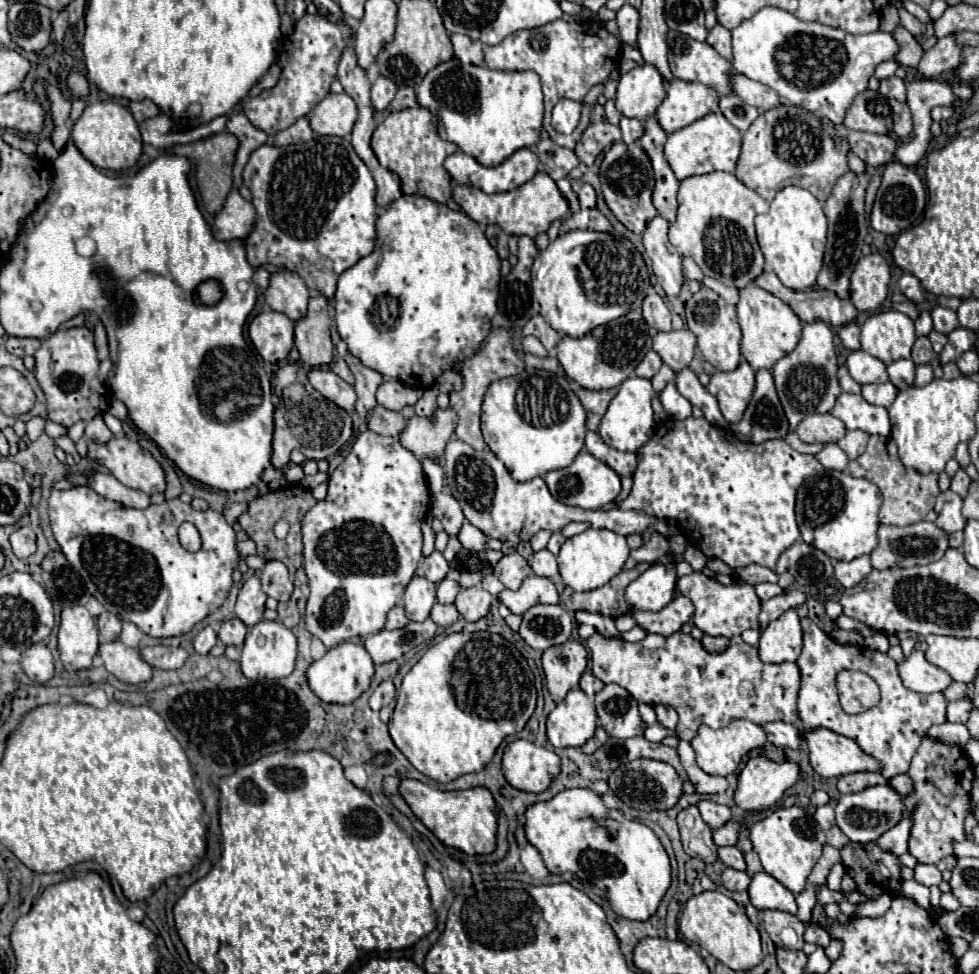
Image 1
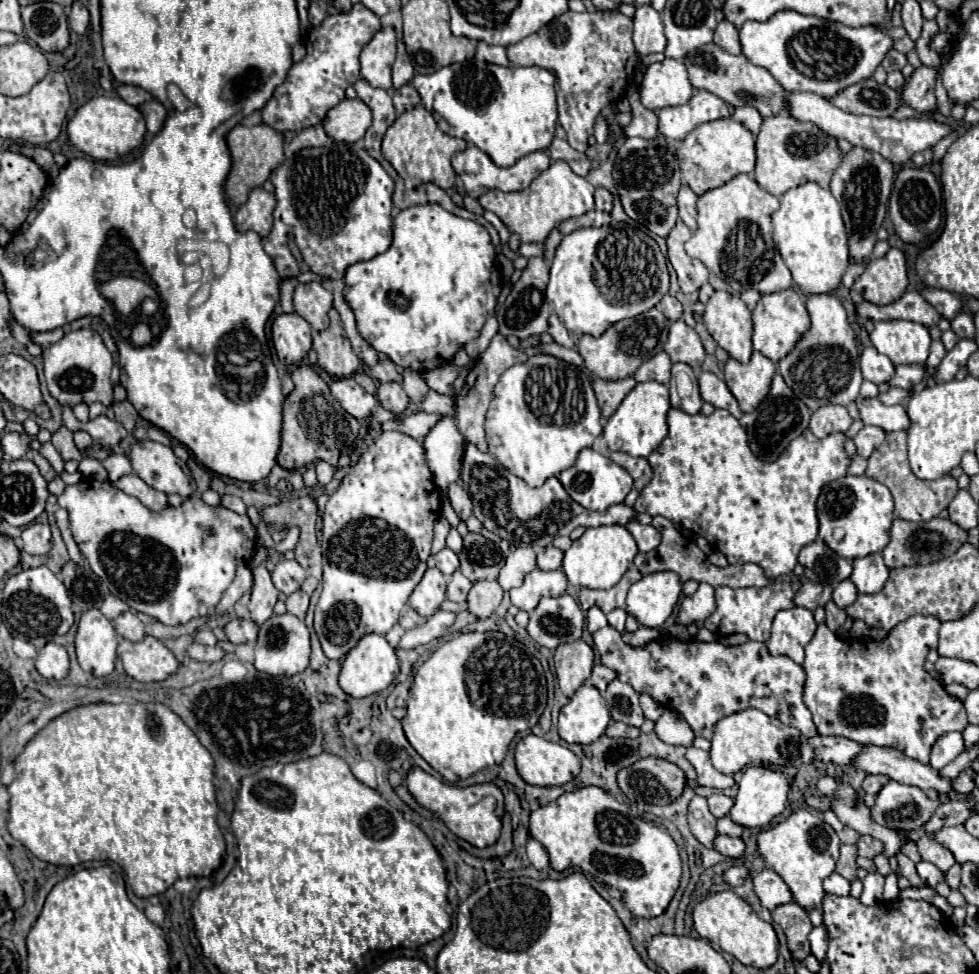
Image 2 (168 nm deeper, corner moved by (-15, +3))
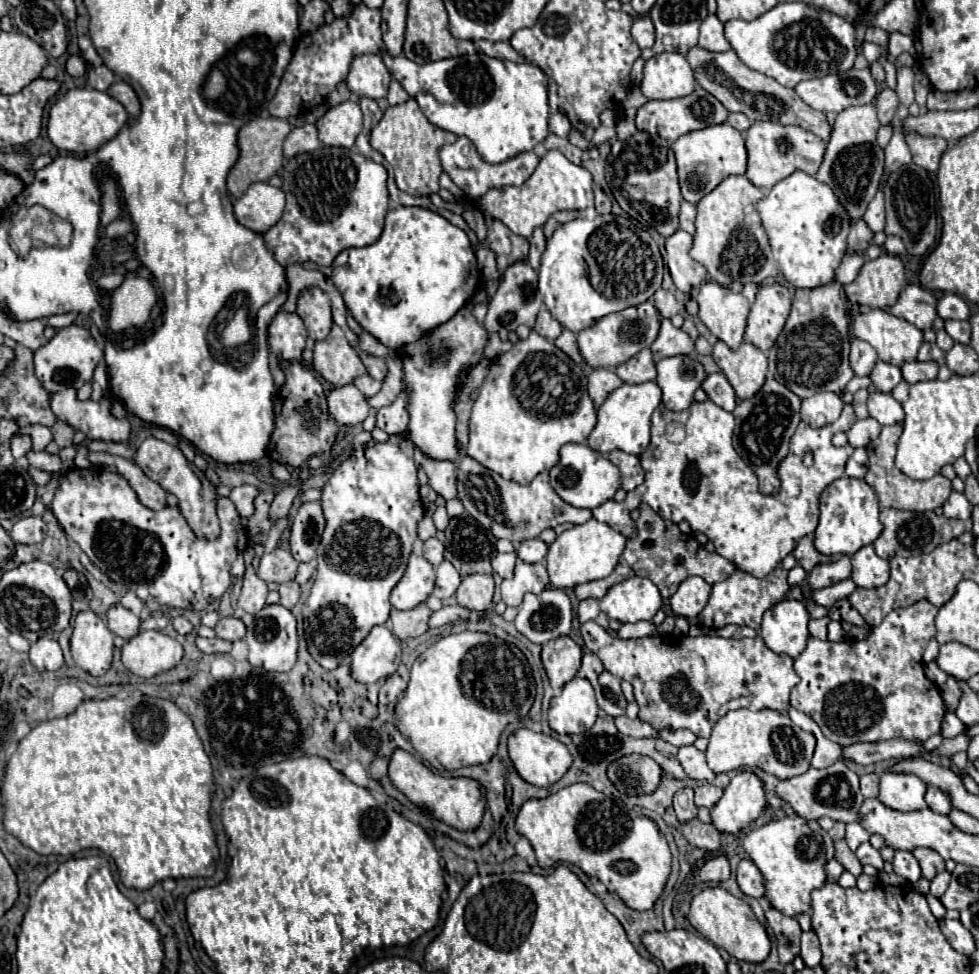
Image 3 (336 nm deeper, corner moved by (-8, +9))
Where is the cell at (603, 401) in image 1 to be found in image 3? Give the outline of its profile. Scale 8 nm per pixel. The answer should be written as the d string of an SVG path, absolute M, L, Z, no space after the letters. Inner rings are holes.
M597 368L589 374L589 384L587 384L587 390L589 390L589 396L593 400L593 404L599 408L613 390L617 390L619 386L623 384L623 380L613 372L613 370L607 370L607 368Z

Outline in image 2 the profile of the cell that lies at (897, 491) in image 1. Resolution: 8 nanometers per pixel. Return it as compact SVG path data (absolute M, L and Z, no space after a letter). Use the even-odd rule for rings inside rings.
M890 432L886 436L884 444L880 448L876 448L876 452L872 452L872 456L868 458L866 476L886 484L894 498L894 516L902 518L902 520L912 520L912 522L936 518L942 510L948 508L948 504L952 502L952 498L958 492L958 484L950 474L944 478L932 480L932 482L918 480L912 474L912 470L908 466L908 456L906 456L906 432Z

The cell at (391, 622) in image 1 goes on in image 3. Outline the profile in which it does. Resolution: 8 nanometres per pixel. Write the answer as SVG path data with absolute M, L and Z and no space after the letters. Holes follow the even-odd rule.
M421 604L421 606L417 606L417 608L413 608L413 610L407 610L407 612L393 610L393 612L391 612L393 634L395 634L399 640L421 636L421 634L429 628L429 626L427 626L429 614L431 614L431 610L427 608L427 604Z

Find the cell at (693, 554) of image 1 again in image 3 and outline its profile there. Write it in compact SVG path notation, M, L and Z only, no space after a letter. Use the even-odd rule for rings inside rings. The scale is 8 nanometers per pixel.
M687 578L685 582L681 582L679 590L671 596L671 608L677 616L685 616L685 618L695 618L707 604L707 598L711 594L711 586L699 578Z

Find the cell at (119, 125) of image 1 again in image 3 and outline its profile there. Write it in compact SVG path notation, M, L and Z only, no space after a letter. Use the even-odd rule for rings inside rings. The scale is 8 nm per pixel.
M75 88L61 96L49 110L47 132L51 142L67 152L87 154L99 150L105 142L109 142L129 120L129 114L121 102L117 102L107 92L99 92L95 88Z

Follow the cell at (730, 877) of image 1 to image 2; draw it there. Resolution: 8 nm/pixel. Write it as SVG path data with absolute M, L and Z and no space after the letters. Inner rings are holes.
M732 866L722 874L722 880L730 886L740 886L748 876L748 870L744 866Z

